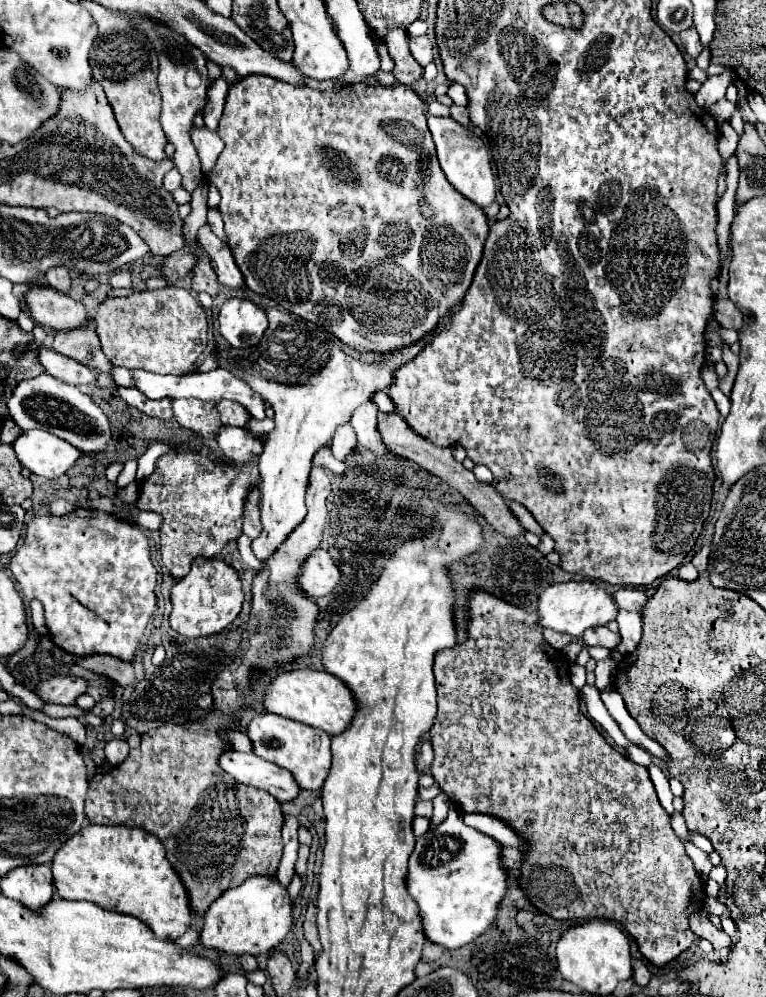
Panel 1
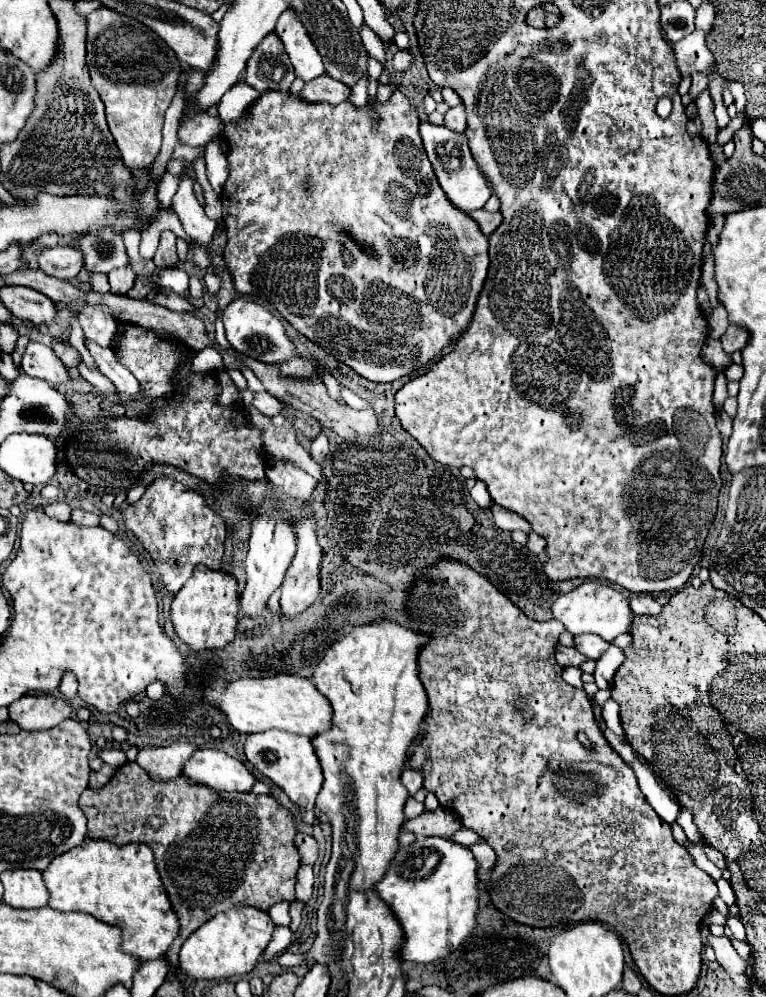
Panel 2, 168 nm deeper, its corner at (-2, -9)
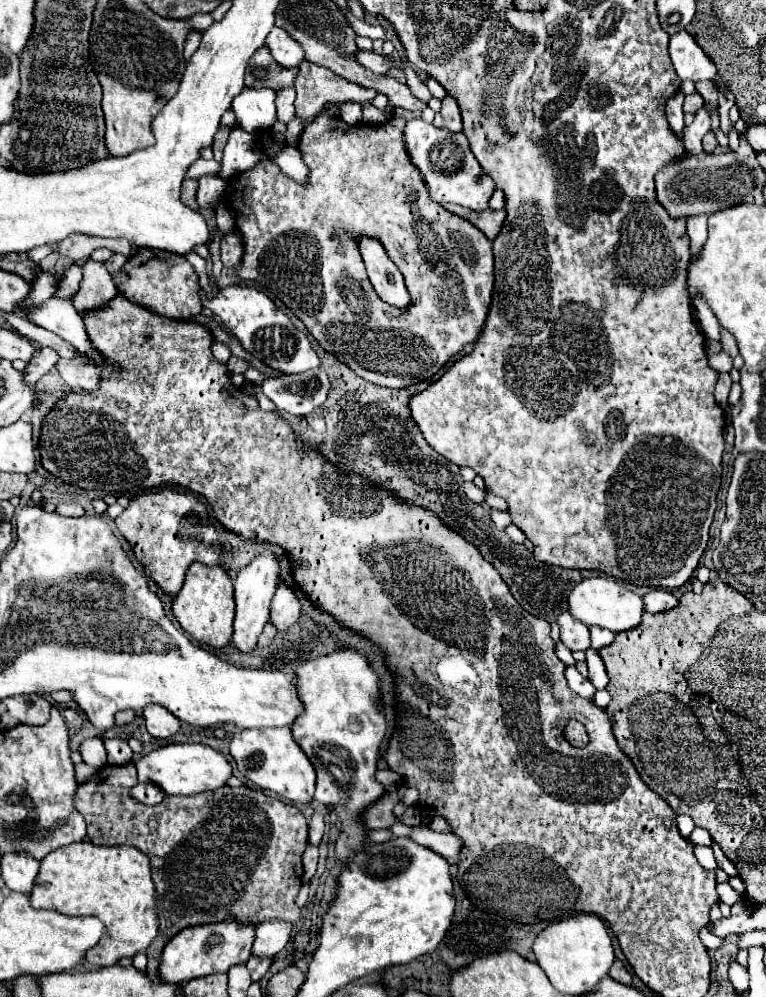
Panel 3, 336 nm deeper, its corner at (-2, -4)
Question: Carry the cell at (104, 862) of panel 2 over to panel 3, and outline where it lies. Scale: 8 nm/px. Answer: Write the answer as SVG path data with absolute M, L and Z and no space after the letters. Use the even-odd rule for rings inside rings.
M83 841L53 851L41 861L37 883L29 897L35 909L53 909L63 915L95 915L105 923L105 939L87 951L87 963L91 965L107 967L115 965L121 957L143 953L159 931L149 859L131 845L99 847Z

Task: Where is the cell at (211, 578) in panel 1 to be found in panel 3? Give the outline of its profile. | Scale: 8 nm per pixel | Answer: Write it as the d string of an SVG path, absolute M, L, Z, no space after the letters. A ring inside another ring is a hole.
M191 563L185 573L185 583L179 595L173 599L173 615L185 633L209 647L225 647L233 635L233 581L221 567L209 567L203 563Z

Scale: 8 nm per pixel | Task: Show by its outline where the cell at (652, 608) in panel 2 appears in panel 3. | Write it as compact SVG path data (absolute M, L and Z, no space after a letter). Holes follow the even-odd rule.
M651 589L647 595L643 595L643 603L645 603L645 611L661 613L673 609L677 605L677 597L667 589Z

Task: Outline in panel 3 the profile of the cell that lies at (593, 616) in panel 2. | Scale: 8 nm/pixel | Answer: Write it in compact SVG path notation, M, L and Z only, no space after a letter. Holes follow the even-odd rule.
M611 577L583 579L581 583L575 585L571 595L567 597L567 603L569 603L571 617L575 617L577 621L581 621L589 627L593 627L593 625L605 627L605 629L611 629L615 633L633 629L635 625L639 625L641 615L643 615L641 597L637 593L633 593L629 587L626 587L625 582L611 579Z

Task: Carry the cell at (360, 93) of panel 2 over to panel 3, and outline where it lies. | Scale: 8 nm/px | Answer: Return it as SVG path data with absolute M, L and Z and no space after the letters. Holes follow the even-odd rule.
M341 103L339 105L341 109L341 117L347 121L347 123L359 123L361 121L361 105L359 103Z

